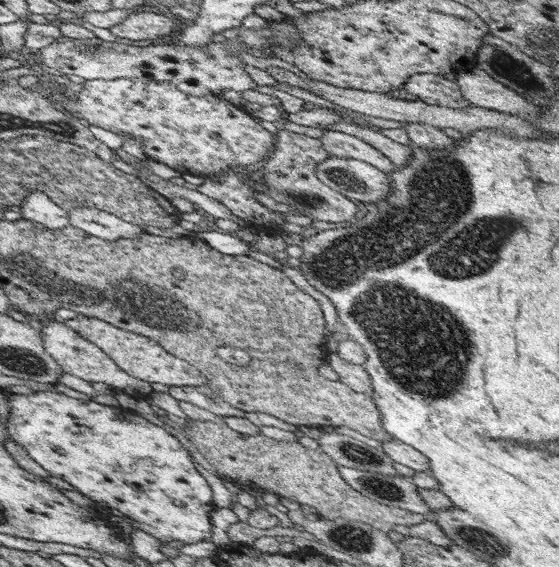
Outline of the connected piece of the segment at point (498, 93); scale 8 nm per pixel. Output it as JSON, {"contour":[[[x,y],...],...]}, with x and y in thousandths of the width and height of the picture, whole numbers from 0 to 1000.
{"contour":[[[859,118],[821,125],[816,148],[823,152],[826,169],[841,187],[869,190],[900,199],[918,201],[934,208],[962,203],[966,185],[948,180],[941,171],[923,166],[898,146],[884,141]]]}

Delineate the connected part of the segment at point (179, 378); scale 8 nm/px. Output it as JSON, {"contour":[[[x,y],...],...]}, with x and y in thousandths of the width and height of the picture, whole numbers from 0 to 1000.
{"contour":[[[141,556],[129,564],[107,564],[118,577],[131,580],[147,596],[172,607],[191,628],[231,663],[265,675],[297,677],[297,681],[372,681],[365,660],[351,646],[304,624],[286,607],[268,596],[243,591],[191,571],[177,561]]]}

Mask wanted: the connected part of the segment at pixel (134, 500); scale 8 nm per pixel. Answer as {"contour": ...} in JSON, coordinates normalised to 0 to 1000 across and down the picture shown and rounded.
{"contour":[[[84,688],[55,695],[27,695],[11,690],[11,702],[14,705],[14,716],[20,716],[14,727],[14,739],[11,741],[11,765],[14,767],[14,774],[47,794],[47,801],[52,801],[54,808],[59,808],[72,822],[82,822],[82,829],[89,832],[89,840],[100,840],[100,843],[118,847],[122,854],[136,861],[136,868],[143,868],[143,871],[150,871],[150,875],[161,878],[165,887],[174,894],[190,899],[204,910],[222,912],[238,931],[247,931],[247,935],[258,935],[258,938],[272,942],[288,958],[322,952],[329,959],[354,959],[354,956],[361,956],[363,952],[372,954],[379,949],[376,907],[386,898],[386,892],[379,885],[376,854],[358,836],[354,820],[343,811],[343,804],[336,799],[336,794],[327,790],[324,780],[315,776],[308,765],[301,765],[293,755],[274,748],[259,737],[243,734],[243,730],[236,730],[236,727],[222,723],[216,718],[208,720],[182,714],[170,707],[127,702],[100,690]]]}

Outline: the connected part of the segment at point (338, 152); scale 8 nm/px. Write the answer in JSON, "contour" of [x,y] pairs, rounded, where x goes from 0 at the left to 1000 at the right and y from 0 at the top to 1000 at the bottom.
{"contour":[[[580,228],[572,250],[590,275],[651,284],[689,305],[708,298],[707,289],[673,259],[626,236]]]}

